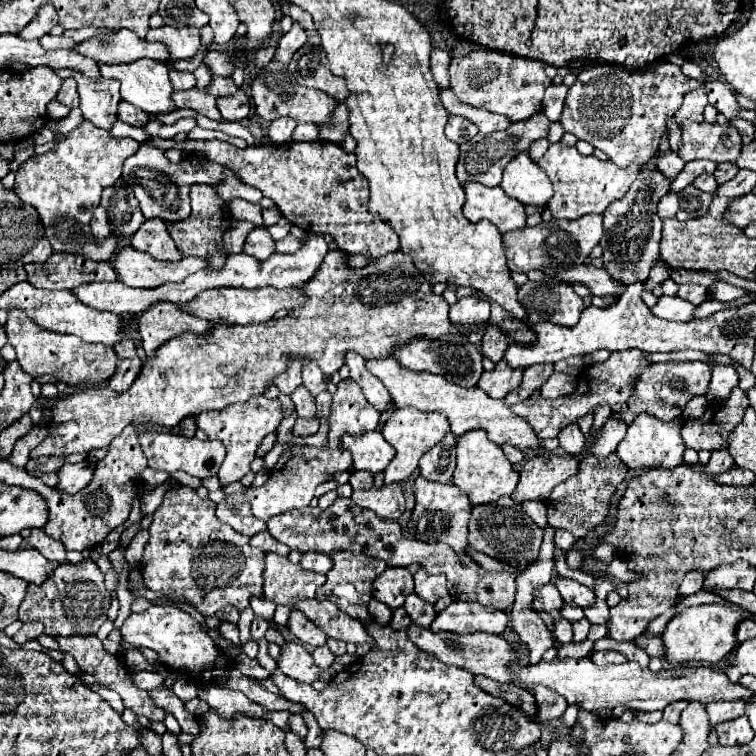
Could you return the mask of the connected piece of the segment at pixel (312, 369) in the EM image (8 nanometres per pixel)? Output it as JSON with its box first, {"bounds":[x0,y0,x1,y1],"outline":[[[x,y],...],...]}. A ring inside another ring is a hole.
{"bounds":[302,362,328,396],"outline":[[[306,362],[304,364],[304,372],[302,372],[302,378],[304,378],[304,386],[314,394],[318,396],[320,392],[326,390],[326,384],[328,384],[328,378],[322,374],[322,370],[318,370],[316,362]]]}

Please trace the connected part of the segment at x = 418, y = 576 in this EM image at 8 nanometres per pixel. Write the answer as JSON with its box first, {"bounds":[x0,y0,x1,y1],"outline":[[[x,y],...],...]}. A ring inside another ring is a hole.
{"bounds":[414,568,448,604],"outline":[[[420,568],[420,570],[414,574],[414,584],[416,584],[416,594],[418,594],[422,600],[430,602],[430,604],[434,604],[438,598],[442,598],[442,596],[448,594],[444,574],[430,576],[430,574],[426,574],[426,572]]]}

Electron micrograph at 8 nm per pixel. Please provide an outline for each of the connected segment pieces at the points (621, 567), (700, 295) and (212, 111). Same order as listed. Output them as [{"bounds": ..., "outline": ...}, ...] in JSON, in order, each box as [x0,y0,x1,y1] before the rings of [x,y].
[{"bounds":[608,558,642,582],"outline":[[[614,558],[610,564],[608,564],[608,576],[616,578],[616,580],[626,580],[626,582],[634,582],[642,576],[642,572],[636,572],[636,570],[628,570],[626,562],[622,558]]]},{"bounds":[676,286,706,306],"outline":[[[680,286],[676,296],[698,306],[698,304],[702,304],[706,300],[706,288],[704,286]]]},{"bounds":[172,88,222,120],"outline":[[[198,88],[172,92],[172,102],[174,102],[176,108],[192,108],[198,114],[208,116],[210,120],[220,120],[222,118],[218,114],[218,108],[216,108],[216,98],[202,92],[202,90],[198,90]]]}]

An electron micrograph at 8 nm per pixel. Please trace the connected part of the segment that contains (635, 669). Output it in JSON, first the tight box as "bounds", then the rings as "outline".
{"bounds":[514,658,754,710],"outline":[[[566,658],[566,660],[552,660],[540,662],[536,666],[514,666],[514,674],[528,686],[544,684],[550,690],[562,694],[568,704],[580,704],[584,710],[600,710],[600,708],[616,708],[628,706],[638,710],[664,710],[670,702],[676,700],[696,700],[702,704],[718,702],[718,700],[750,700],[754,694],[746,690],[742,684],[734,684],[728,680],[722,668],[710,664],[682,664],[674,668],[664,668],[660,672],[652,672],[650,668],[642,668],[636,662],[612,664],[612,666],[596,666],[590,658]]]}

